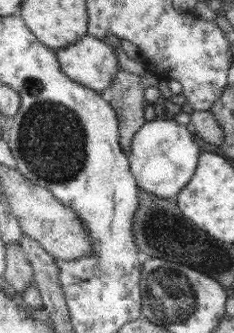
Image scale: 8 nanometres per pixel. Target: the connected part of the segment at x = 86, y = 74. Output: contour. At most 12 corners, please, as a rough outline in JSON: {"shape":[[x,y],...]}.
{"shape":[[90,34],[58,50],[62,71],[100,93],[124,61]]}

